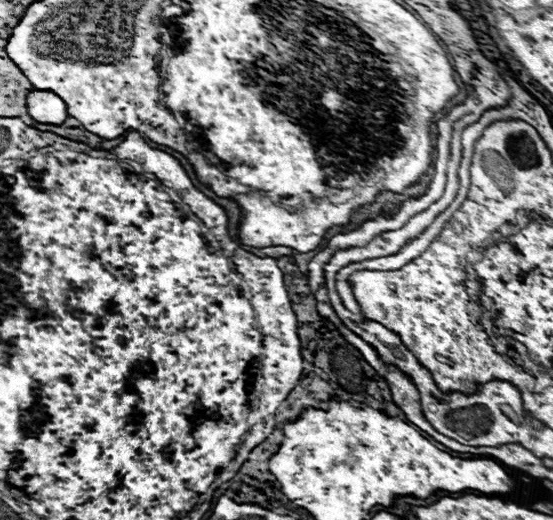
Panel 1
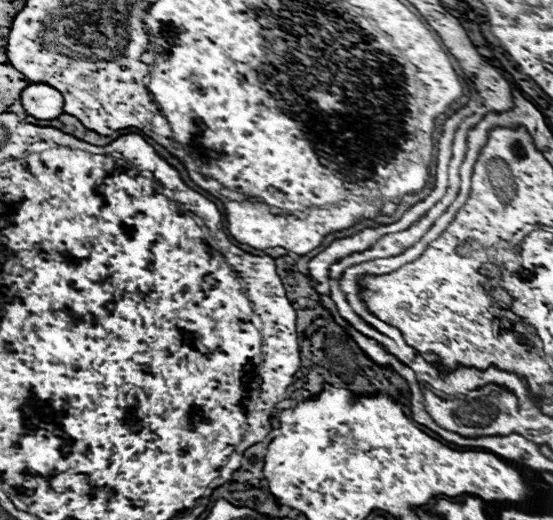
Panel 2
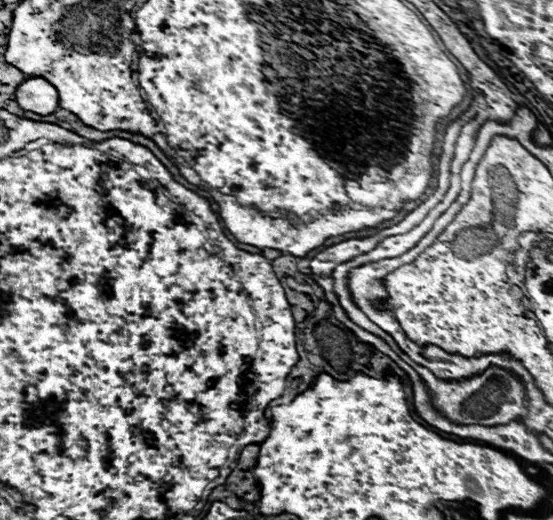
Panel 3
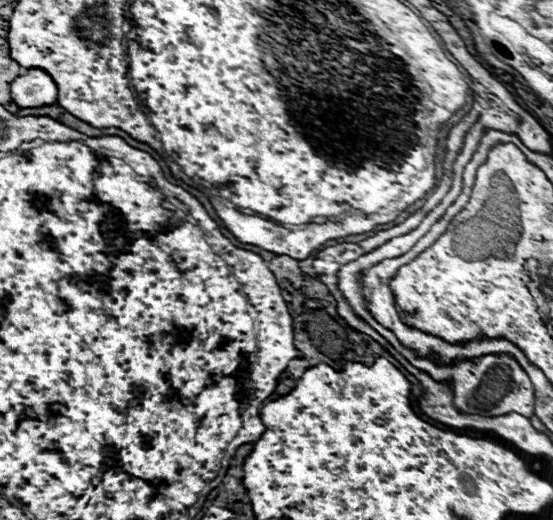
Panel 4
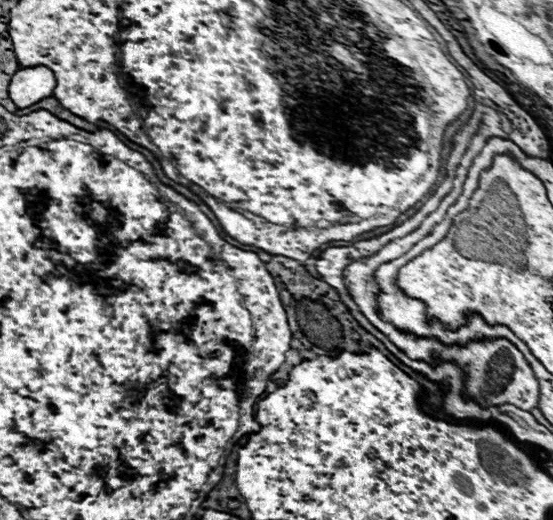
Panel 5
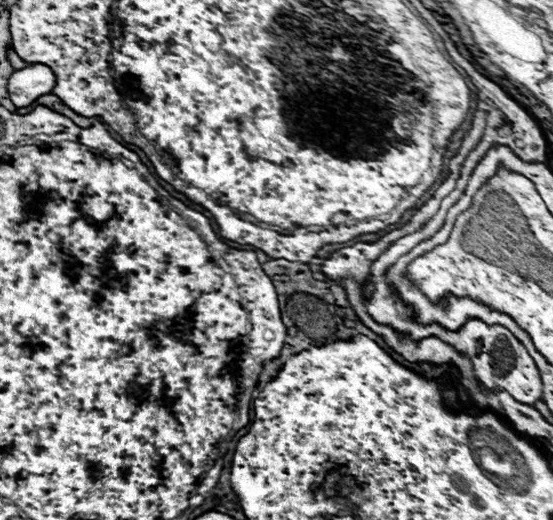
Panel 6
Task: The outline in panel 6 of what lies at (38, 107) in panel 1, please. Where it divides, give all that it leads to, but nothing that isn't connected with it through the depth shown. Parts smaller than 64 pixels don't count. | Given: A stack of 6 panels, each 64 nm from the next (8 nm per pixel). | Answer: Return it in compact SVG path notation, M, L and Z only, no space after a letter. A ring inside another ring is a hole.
M28 64L8 78L8 96L16 108L30 106L36 98L54 90L54 72L44 64Z

